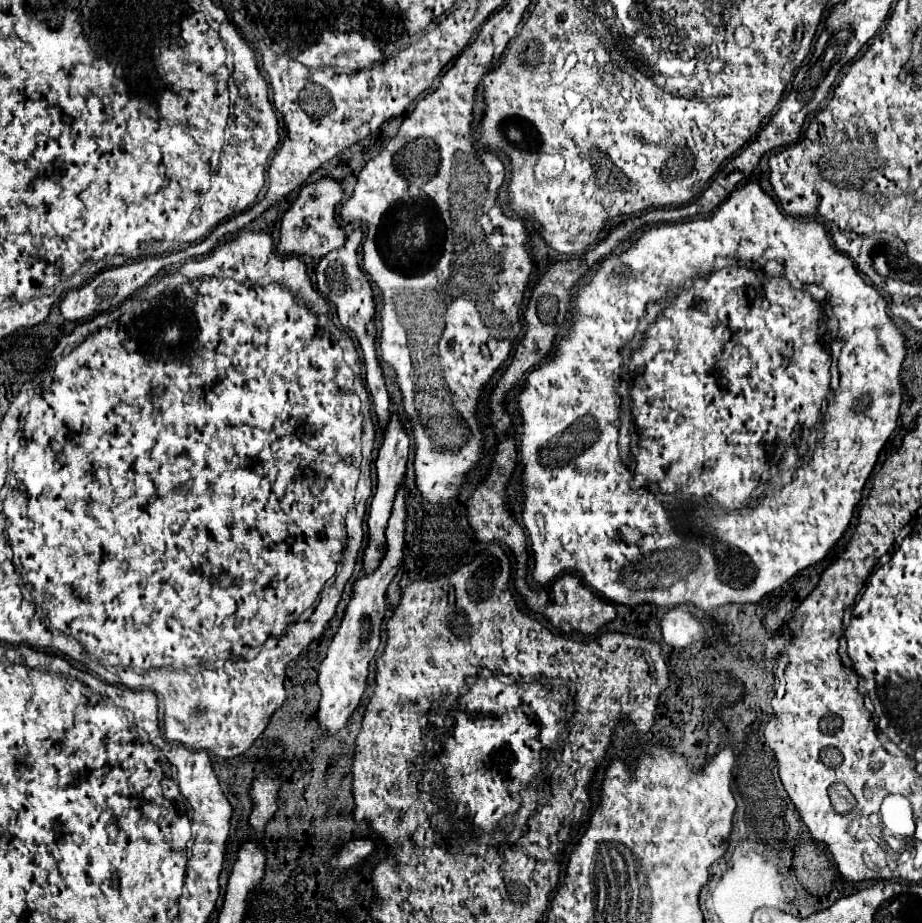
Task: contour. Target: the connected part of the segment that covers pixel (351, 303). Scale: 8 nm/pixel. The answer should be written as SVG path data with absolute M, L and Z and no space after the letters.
M355 228L351 232L351 236L347 236L347 242L343 248L337 248L333 252L329 252L327 256L321 258L319 266L317 266L317 288L319 292L337 306L337 316L341 326L349 328L355 332L355 338L363 350L363 360L365 360L365 382L367 382L367 390L373 398L375 404L375 412L379 416L379 424L385 426L389 420L389 394L385 390L385 376L383 370L379 366L379 358L377 358L377 350L375 350L375 338L377 338L377 328L375 328L375 298L373 298L373 290L371 284L365 276L365 272L359 268L359 260L357 260L357 248L363 242L363 230Z

